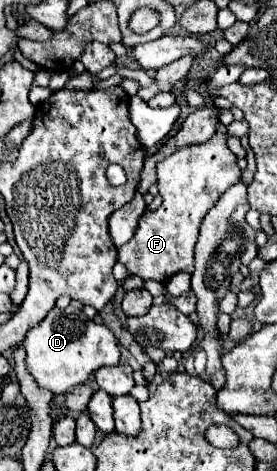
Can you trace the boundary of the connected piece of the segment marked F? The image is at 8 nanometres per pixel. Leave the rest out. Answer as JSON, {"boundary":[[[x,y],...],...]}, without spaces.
{"boundary":[[[218,131],[210,141],[200,143],[200,145],[182,147],[176,153],[172,153],[170,157],[160,161],[160,165],[158,165],[158,183],[156,185],[158,185],[158,191],[160,191],[164,201],[162,201],[158,211],[146,213],[140,219],[140,227],[134,233],[134,237],[118,249],[118,261],[124,263],[132,275],[138,275],[142,279],[166,281],[168,277],[172,277],[180,271],[192,273],[192,269],[194,269],[194,245],[196,245],[198,229],[200,229],[200,223],[202,223],[204,215],[216,205],[216,201],[220,199],[220,195],[228,187],[236,185],[242,179],[242,171],[236,163],[238,157],[230,151],[226,141],[228,141],[228,135]]]}

